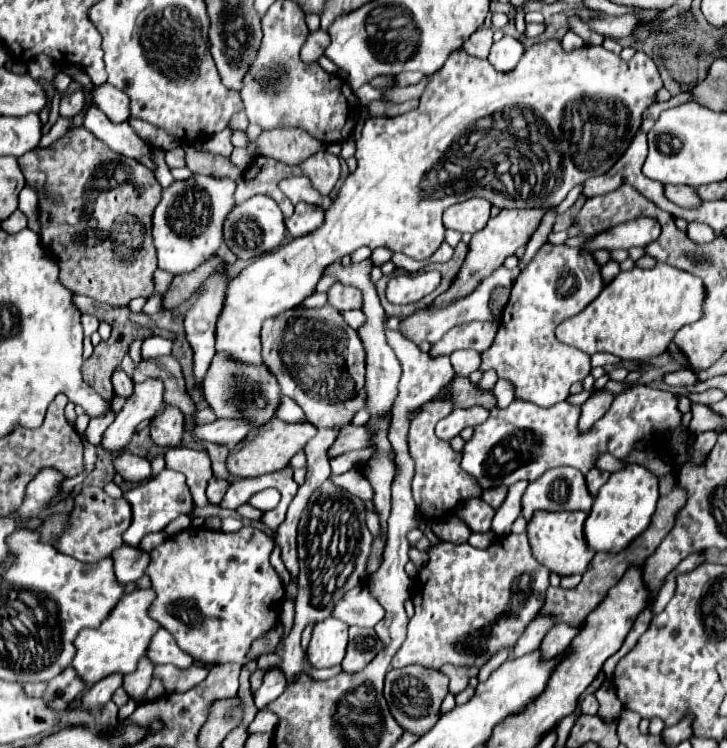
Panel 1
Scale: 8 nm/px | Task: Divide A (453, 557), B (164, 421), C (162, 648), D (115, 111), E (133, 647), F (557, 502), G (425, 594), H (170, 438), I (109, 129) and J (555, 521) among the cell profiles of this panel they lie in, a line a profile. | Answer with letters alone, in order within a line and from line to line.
A G
B H
C
D
E
F
I
J

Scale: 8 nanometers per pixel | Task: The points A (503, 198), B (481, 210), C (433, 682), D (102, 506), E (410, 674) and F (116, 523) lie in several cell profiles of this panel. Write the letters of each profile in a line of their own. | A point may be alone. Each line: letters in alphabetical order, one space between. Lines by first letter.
A
B
C E
D F

